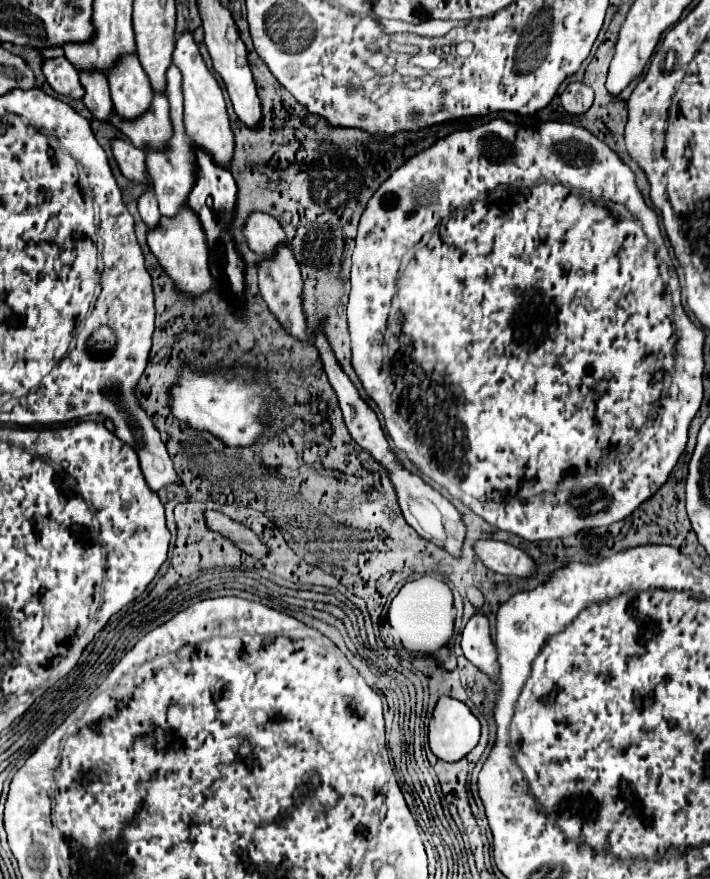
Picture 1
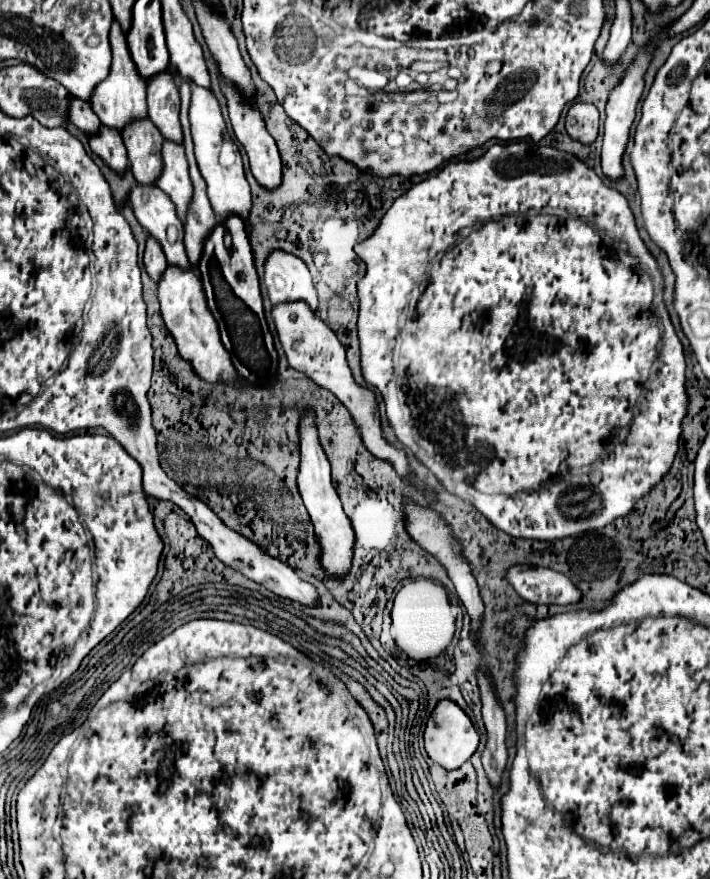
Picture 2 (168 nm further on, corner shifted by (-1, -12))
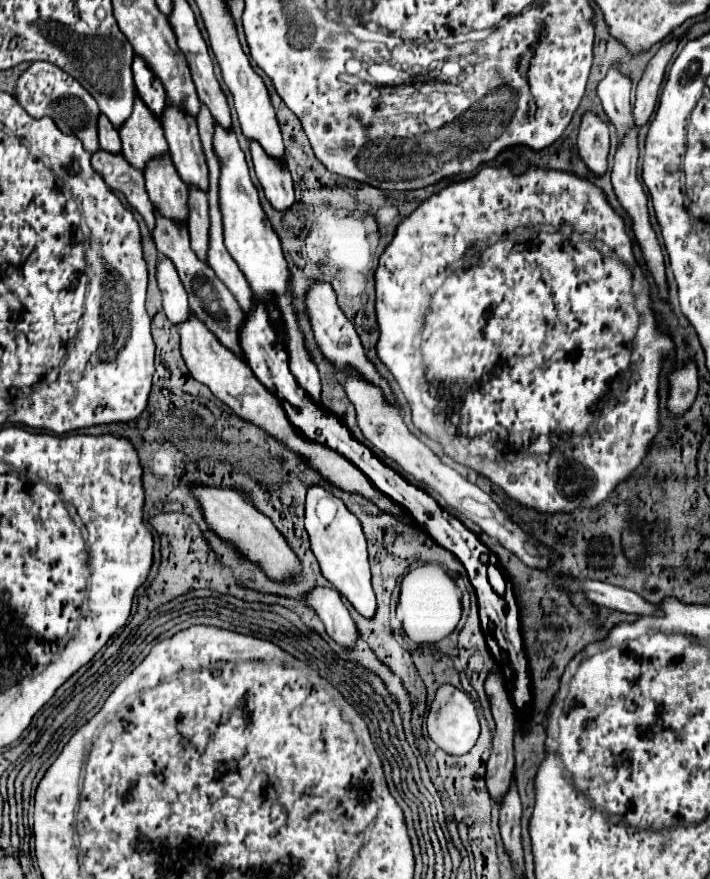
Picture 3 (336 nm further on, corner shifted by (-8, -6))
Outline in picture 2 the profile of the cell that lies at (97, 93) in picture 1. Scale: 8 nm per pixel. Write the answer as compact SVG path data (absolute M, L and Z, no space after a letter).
M101 126L99 134L89 138L89 146L91 146L93 154L97 154L119 176L123 176L127 172L127 168L129 168L127 150L125 150L125 144L117 132L113 132L107 126Z

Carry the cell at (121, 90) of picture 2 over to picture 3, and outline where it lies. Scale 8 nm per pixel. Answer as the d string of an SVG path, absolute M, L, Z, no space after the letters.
M138 94L134 96L132 114L120 126L118 134L122 140L122 154L140 170L144 170L150 158L168 150L160 120L152 114L152 110L142 102Z

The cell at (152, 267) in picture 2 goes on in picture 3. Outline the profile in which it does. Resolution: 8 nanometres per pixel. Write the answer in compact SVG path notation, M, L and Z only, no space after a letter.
M164 256L158 260L156 280L158 280L158 286L162 290L166 316L172 320L172 324L182 322L188 316L188 310L190 310L186 290L184 290L180 278L178 278L176 266L172 266L172 262Z

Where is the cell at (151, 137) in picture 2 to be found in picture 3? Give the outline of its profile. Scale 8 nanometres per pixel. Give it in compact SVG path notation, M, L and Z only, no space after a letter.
M168 152L152 158L146 164L144 182L146 182L146 192L152 204L160 210L160 214L176 220L188 218L188 208L186 208L188 186L178 176Z

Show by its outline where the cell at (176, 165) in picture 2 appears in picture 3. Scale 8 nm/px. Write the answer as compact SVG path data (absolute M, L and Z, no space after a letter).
M188 186L188 230L196 256L206 262L204 250L208 248L208 198L198 186Z

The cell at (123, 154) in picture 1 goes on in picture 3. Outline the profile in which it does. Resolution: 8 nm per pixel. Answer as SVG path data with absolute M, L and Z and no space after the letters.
M154 208L154 216L156 216L156 226L154 226L154 242L160 250L162 256L170 258L180 274L180 280L186 288L188 294L188 302L190 302L190 310L196 312L196 316L200 320L206 322L208 330L212 330L216 334L216 338L226 346L232 348L234 354L240 356L240 346L236 346L236 322L240 322L240 306L236 302L236 298L232 296L232 292L224 286L224 282L220 282L220 278L216 278L214 270L196 256L196 252L190 246L190 234L188 234L188 226L180 220L172 220L162 216L156 208Z

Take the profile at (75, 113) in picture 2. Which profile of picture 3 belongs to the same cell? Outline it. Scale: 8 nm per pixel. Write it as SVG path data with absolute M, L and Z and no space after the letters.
M104 114L98 116L98 140L100 148L114 154L120 152L120 138L116 134L116 128L112 126L112 122L108 122L108 118L104 118Z

